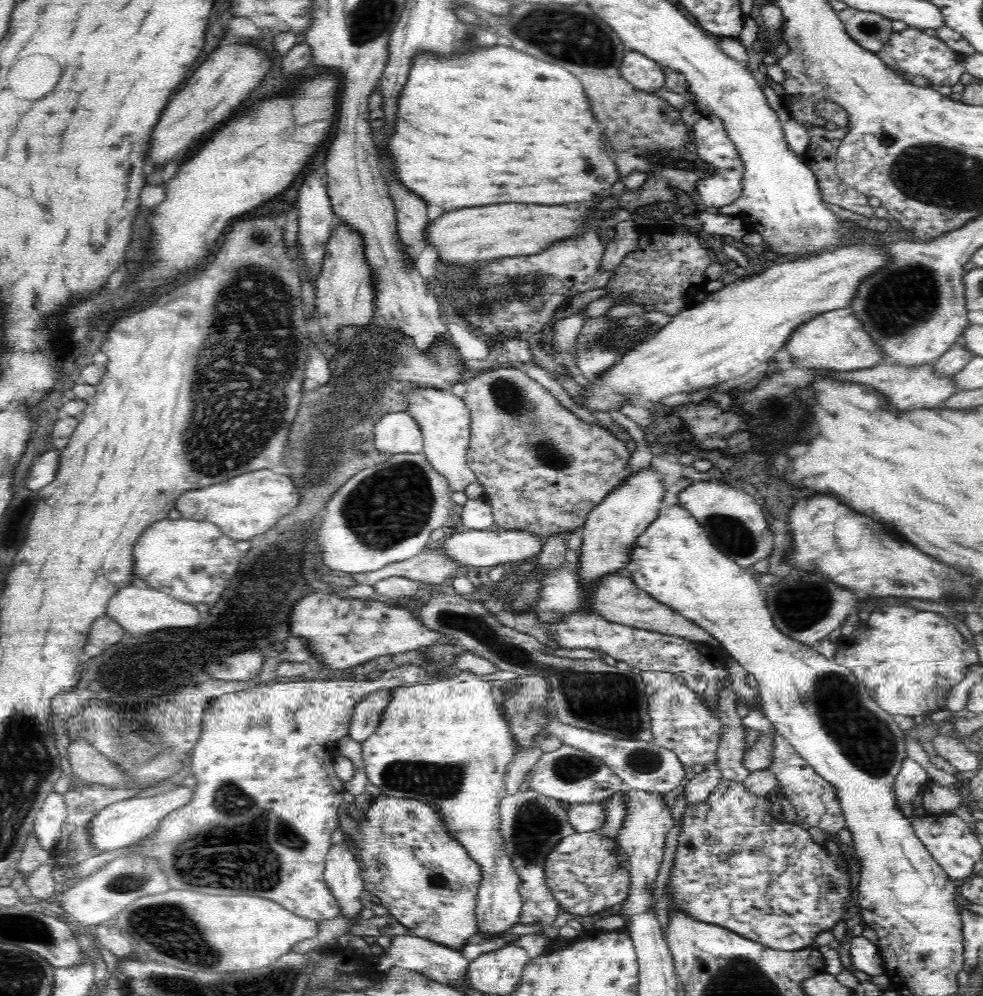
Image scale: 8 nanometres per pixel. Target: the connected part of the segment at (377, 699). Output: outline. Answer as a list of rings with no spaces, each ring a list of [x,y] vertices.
[[[390,689],[368,694],[366,699],[353,708],[348,735],[358,742],[366,740],[378,728],[392,696]]]

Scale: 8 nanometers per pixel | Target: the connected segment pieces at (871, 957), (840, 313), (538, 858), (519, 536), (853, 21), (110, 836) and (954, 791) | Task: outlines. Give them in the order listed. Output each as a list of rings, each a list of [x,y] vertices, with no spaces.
[[[852,938],[849,950],[851,965],[872,976],[885,974],[885,968],[879,953],[878,945],[873,944],[867,938]]]
[[[848,308],[824,312],[824,316],[814,316],[812,320],[800,324],[786,344],[786,350],[794,362],[794,368],[832,368],[832,370],[860,370],[872,368],[884,360],[882,347],[872,342],[862,324],[856,320]]]
[[[529,788],[502,798],[499,813],[505,850],[520,879],[519,893],[523,900],[520,923],[552,925],[560,908],[546,884],[544,864],[558,842],[575,834],[575,828],[568,823],[566,804]]]
[[[486,529],[486,530],[458,530],[446,538],[442,548],[446,555],[453,558],[461,566],[498,567],[511,562],[525,561],[536,557],[541,551],[547,538],[526,530]]]
[[[848,6],[837,13],[846,32],[856,43],[870,52],[881,54],[894,32],[892,19],[877,12],[861,11]]]
[[[183,785],[165,786],[160,792],[149,797],[136,796],[116,802],[96,812],[94,818],[88,822],[89,836],[92,847],[98,849],[98,854],[113,851],[122,847],[138,843],[157,831],[160,821],[176,808],[186,806],[194,796],[192,788]]]
[[[930,782],[922,791],[921,802],[927,814],[943,813],[951,811],[958,806],[964,805],[966,798],[962,796],[958,786],[941,786]]]

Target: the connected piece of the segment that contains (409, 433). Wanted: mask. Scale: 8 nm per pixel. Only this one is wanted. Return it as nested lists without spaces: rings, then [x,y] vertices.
[[[391,412],[385,414],[374,426],[374,448],[388,456],[394,454],[416,454],[423,452],[423,438],[420,425],[410,416],[410,412]]]

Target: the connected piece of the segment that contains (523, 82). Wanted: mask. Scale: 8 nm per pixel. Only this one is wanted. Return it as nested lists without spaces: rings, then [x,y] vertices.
[[[494,46],[484,48],[468,54],[456,54],[454,58],[430,58],[430,56],[418,56],[414,62],[414,68],[410,72],[408,84],[404,86],[400,108],[398,108],[398,122],[396,132],[388,146],[396,168],[400,182],[422,196],[430,206],[440,206],[442,210],[450,208],[464,208],[464,206],[484,206],[484,204],[500,204],[500,202],[524,202],[524,204],[568,204],[568,202],[582,202],[598,198],[606,188],[610,188],[614,182],[618,182],[620,174],[616,164],[610,160],[606,146],[602,142],[602,130],[598,128],[598,120],[594,118],[588,98],[584,94],[584,86],[578,78],[574,78],[570,72],[546,64],[542,60],[536,60],[532,56],[526,56],[518,50],[506,48],[506,46]]]

